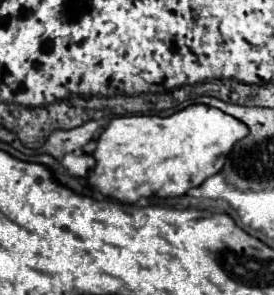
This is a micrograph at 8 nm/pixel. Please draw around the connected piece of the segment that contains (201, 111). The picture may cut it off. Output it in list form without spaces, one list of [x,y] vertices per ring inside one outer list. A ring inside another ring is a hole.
[[[195,106],[193,110],[181,110],[171,118],[113,118],[105,130],[97,136],[95,152],[95,168],[91,168],[85,176],[87,184],[101,192],[107,198],[115,198],[119,202],[135,204],[139,198],[171,198],[183,196],[189,188],[199,186],[205,178],[217,174],[225,162],[225,156],[231,152],[233,144],[247,136],[247,126],[235,120],[221,110],[207,110],[205,106]]]

